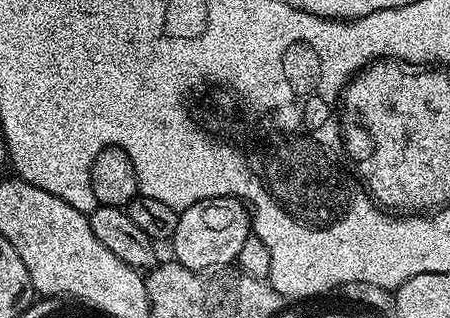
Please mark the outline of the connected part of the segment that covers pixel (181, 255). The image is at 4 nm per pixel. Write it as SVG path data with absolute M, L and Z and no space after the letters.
M207 198L179 211L178 228L170 240L175 261L191 270L228 268L236 262L242 244L253 237L249 207L238 198Z

